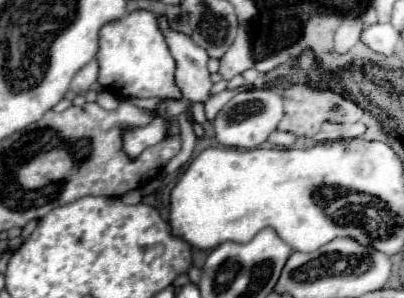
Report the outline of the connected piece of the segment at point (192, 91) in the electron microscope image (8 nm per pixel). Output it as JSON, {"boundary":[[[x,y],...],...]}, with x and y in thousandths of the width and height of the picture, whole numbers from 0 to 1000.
{"boundary":[[[391,57],[396,97],[411,124],[426,191],[436,198],[436,279],[465,339],[505,346],[520,326],[520,245],[510,232],[515,178],[475,138],[470,117],[431,104],[416,77],[416,57]]]}

